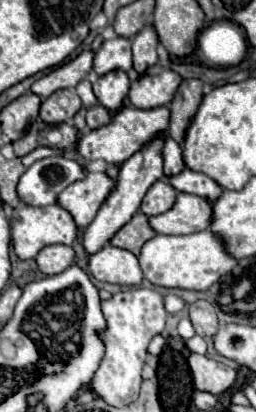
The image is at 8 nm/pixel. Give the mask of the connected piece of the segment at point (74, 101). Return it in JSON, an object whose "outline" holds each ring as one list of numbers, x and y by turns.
{"outline":[[59,90,41,104,41,118,47,124,69,122,81,108,81,100,75,90]]}

